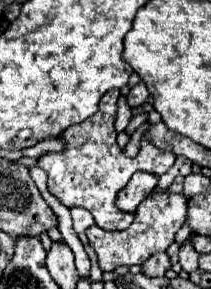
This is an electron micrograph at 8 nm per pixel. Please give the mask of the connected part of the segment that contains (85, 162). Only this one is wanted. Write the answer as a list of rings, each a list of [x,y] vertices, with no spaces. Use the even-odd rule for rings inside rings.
[[[118,90],[106,92],[94,116],[90,116],[80,124],[74,124],[72,128],[68,128],[68,132],[64,132],[64,136],[60,136],[66,142],[66,148],[62,152],[44,154],[42,158],[38,158],[38,166],[48,172],[48,190],[68,208],[80,206],[90,210],[96,224],[102,230],[126,230],[132,224],[134,214],[114,208],[114,200],[116,200],[116,194],[130,182],[136,170],[164,174],[170,170],[170,166],[176,160],[172,152],[164,152],[148,144],[146,140],[142,140],[138,156],[134,158],[124,156],[122,148],[116,144],[116,130],[114,130],[118,96],[120,96]]]

